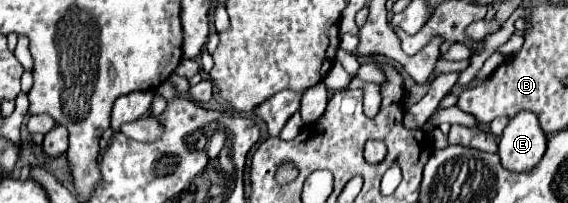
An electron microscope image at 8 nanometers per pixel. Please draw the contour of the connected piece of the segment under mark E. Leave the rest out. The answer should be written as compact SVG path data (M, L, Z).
M520 111L508 121L498 145L498 155L508 171L530 171L546 151L546 135L532 111Z

